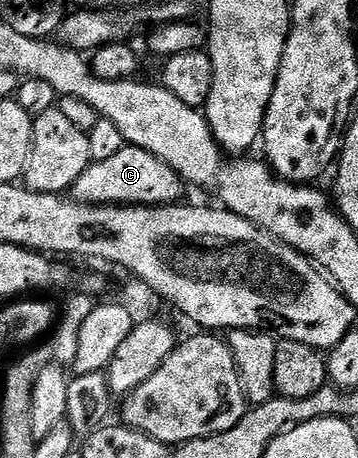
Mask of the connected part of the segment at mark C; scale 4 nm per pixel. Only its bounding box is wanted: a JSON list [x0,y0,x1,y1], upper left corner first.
[73,145,185,207]

